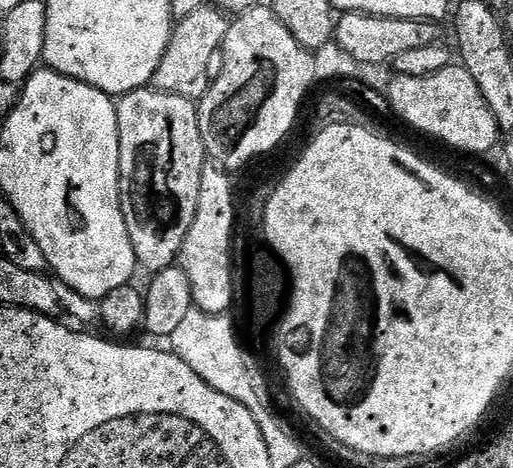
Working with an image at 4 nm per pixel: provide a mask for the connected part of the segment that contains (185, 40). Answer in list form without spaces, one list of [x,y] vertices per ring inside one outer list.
[[[216,6],[194,10],[194,14],[179,17],[178,23],[172,29],[170,46],[152,76],[151,87],[166,94],[178,94],[193,102],[201,100],[208,92],[210,73],[213,71],[212,59],[215,56],[217,59],[218,53],[224,47],[229,23],[229,17]]]

